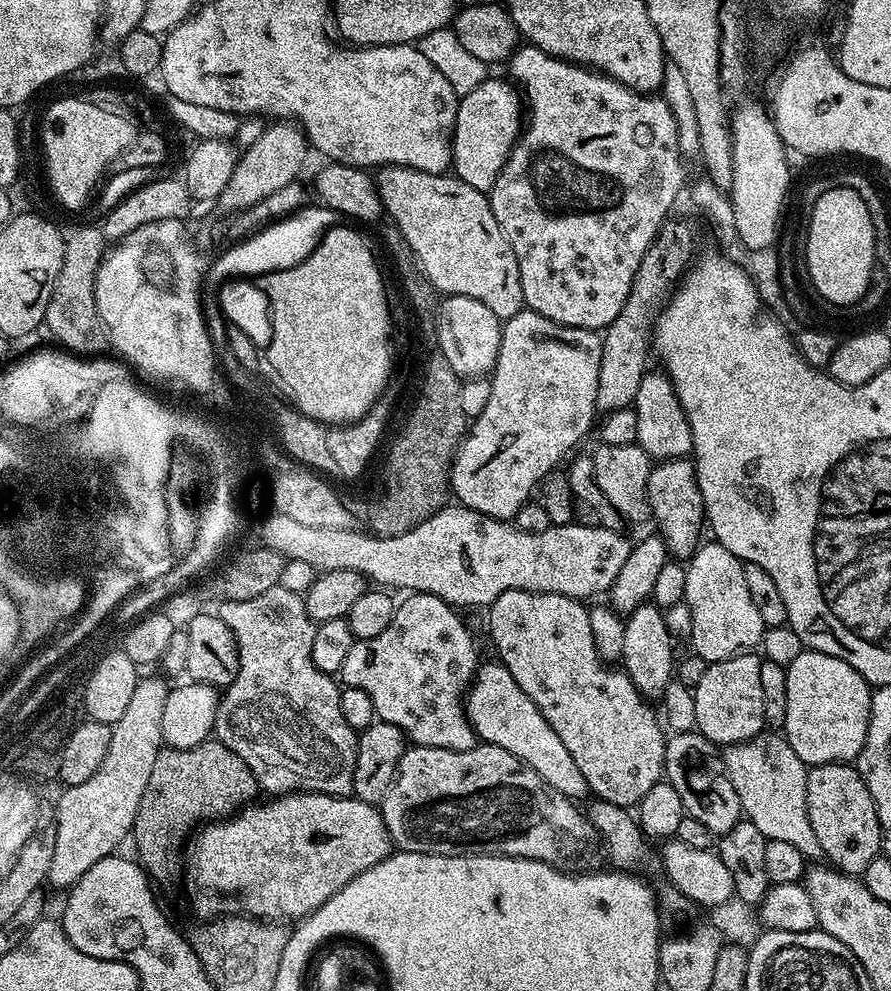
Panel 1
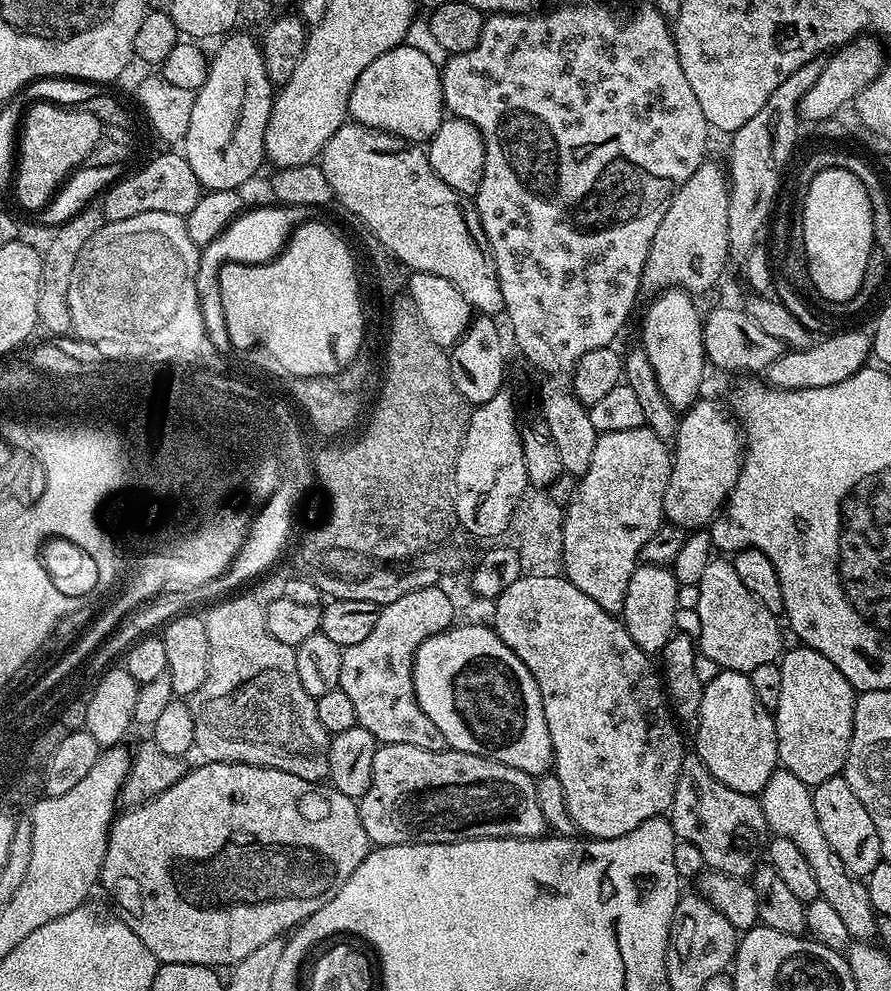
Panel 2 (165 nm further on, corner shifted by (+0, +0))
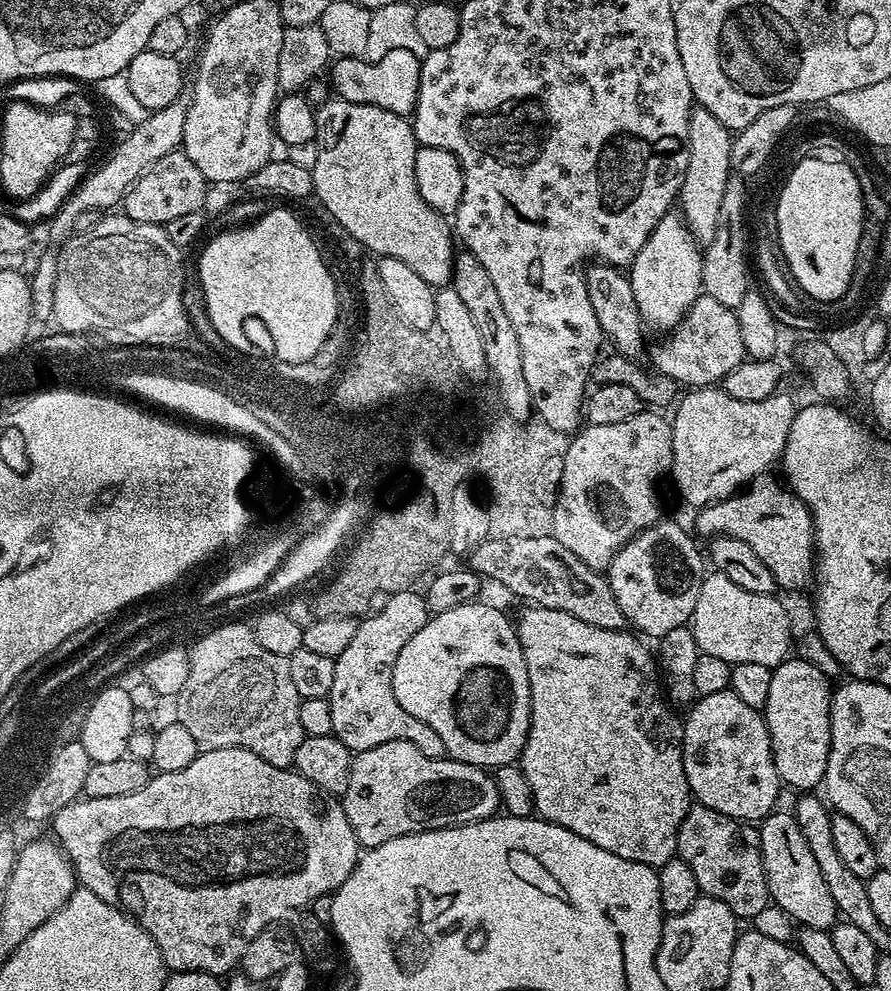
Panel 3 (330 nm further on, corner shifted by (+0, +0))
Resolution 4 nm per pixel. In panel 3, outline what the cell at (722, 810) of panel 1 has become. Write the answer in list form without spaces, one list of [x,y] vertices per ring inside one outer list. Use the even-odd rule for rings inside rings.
[[[693,803],[678,830],[676,856],[686,861],[690,870],[694,870],[694,878],[698,878],[701,893],[710,898],[718,898],[718,902],[726,902],[726,906],[730,906],[737,918],[754,918],[762,914],[762,910],[766,910],[770,903],[760,849],[760,830],[755,823],[735,820],[726,814],[718,814],[718,810],[710,810],[706,806]]]

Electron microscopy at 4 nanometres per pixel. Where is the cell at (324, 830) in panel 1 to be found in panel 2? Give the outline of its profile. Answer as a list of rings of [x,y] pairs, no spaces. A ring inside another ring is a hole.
[[[201,763],[201,768],[185,771],[183,778],[174,782],[162,794],[152,800],[147,800],[138,808],[121,811],[112,821],[108,830],[108,849],[104,855],[104,865],[100,871],[99,883],[104,884],[106,891],[112,895],[114,903],[120,907],[119,915],[125,924],[142,938],[142,943],[150,954],[160,964],[197,964],[217,970],[223,969],[223,964],[235,966],[239,960],[246,958],[253,950],[258,950],[265,942],[283,937],[300,927],[309,916],[312,916],[362,866],[362,862],[370,851],[370,841],[366,830],[362,827],[362,818],[357,801],[351,800],[337,788],[321,786],[319,783],[302,778],[294,778],[294,774],[286,774],[286,770],[263,768],[253,764],[214,764]]]

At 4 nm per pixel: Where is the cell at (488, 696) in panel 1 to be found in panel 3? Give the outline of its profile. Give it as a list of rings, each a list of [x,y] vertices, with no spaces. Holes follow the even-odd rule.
[[[480,603],[459,604],[454,606],[454,610],[435,613],[426,622],[426,626],[422,626],[422,630],[418,630],[418,634],[414,634],[414,638],[410,638],[406,646],[402,646],[402,654],[398,654],[398,662],[394,662],[392,685],[394,686],[394,698],[398,698],[398,706],[402,706],[406,714],[414,718],[422,718],[422,722],[426,722],[430,730],[438,733],[438,738],[442,738],[444,751],[451,759],[473,764],[485,770],[495,770],[507,764],[517,763],[526,746],[526,738],[530,730],[530,678],[526,674],[526,662],[513,621],[511,619],[508,621],[498,609]]]

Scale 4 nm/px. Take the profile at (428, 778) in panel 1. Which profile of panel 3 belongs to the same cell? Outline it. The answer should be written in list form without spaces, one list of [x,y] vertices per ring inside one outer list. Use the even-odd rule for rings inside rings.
[[[405,740],[382,742],[374,750],[355,753],[342,803],[346,822],[350,822],[350,830],[364,850],[406,834],[489,820],[502,808],[491,771],[451,758],[435,760]]]

